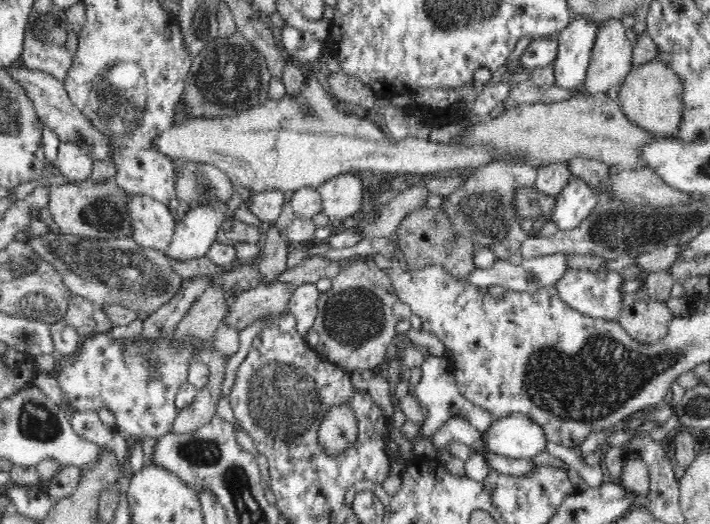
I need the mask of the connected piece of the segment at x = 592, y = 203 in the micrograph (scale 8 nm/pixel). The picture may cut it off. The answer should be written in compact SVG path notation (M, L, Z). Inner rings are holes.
M571 178L569 183L557 194L552 214L550 214L551 221L553 221L559 229L576 228L598 205L595 198L596 194L592 192L590 185L586 184L581 178Z

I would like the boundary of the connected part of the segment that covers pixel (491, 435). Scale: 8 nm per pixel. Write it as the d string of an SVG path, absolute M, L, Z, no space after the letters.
M521 413L494 420L488 430L481 432L480 440L485 452L514 459L531 459L548 443L542 427Z

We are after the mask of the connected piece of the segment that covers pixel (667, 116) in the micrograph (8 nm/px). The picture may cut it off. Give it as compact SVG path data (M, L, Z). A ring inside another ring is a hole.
M658 59L633 64L619 86L619 108L630 121L658 138L676 134L681 115L681 86L671 68Z

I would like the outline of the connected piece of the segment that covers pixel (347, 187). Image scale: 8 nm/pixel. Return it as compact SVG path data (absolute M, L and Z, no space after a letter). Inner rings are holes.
M356 174L335 176L316 189L321 194L322 211L340 226L366 208L364 186Z

